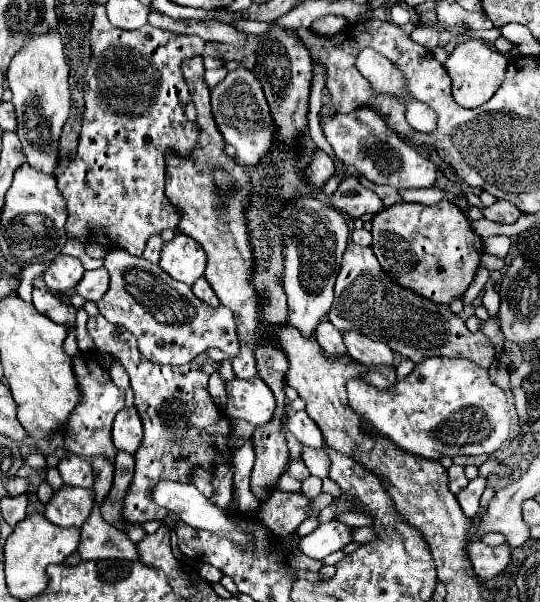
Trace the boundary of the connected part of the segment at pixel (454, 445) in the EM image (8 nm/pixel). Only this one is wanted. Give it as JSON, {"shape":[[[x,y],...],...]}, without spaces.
{"shape":[[[429,358],[417,364],[407,378],[397,380],[389,392],[353,380],[349,384],[349,402],[371,432],[389,436],[401,448],[433,460],[457,454],[491,456],[511,432],[505,392],[489,380],[485,368],[467,358]]]}

